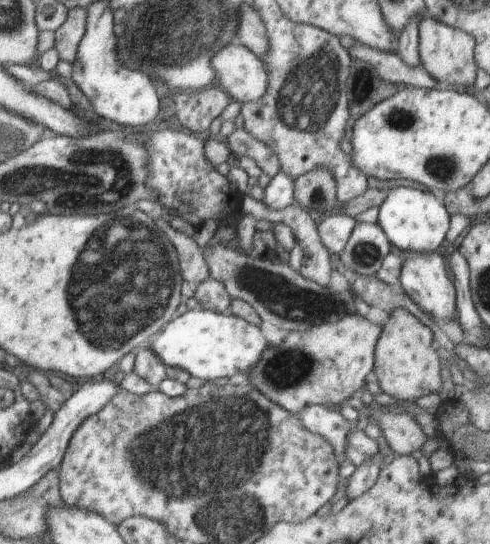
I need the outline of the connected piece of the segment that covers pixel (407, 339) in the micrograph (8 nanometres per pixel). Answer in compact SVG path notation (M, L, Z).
M396 308L384 327L375 347L375 366L380 389L407 402L422 402L430 394L442 390L440 369L444 364L436 354L433 331L424 326L416 317L402 308Z

